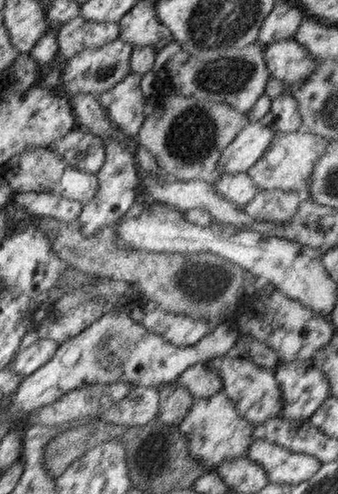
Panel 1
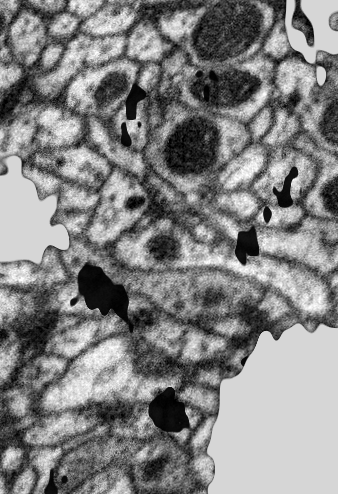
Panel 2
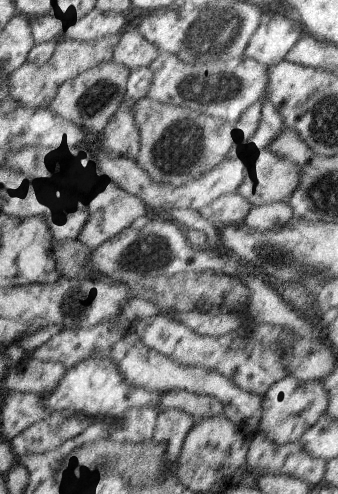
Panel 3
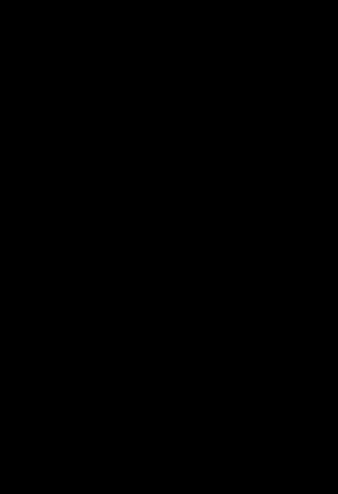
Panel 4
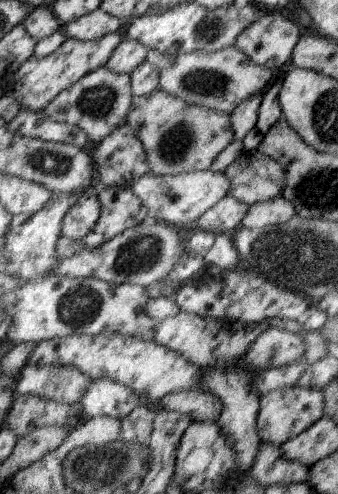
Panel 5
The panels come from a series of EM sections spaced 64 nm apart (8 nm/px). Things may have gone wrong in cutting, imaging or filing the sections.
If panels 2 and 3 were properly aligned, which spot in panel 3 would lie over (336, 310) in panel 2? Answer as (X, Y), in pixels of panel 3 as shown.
(327, 313)

